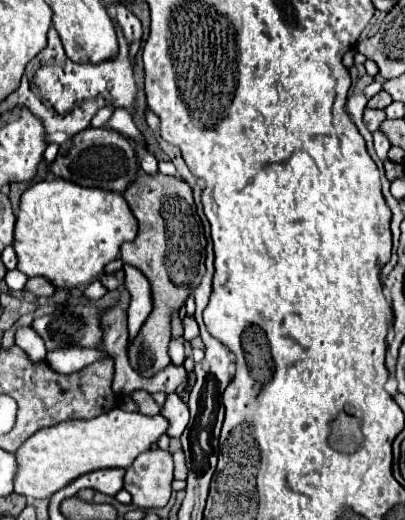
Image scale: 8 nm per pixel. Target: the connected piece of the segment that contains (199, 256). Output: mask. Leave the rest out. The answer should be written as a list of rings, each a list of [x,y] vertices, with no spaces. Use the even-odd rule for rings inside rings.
[[[143,173],[127,187],[123,197],[139,221],[139,233],[135,241],[121,247],[121,259],[149,279],[153,293],[153,311],[139,329],[137,337],[129,341],[127,353],[131,367],[141,377],[153,377],[171,363],[167,345],[171,339],[173,313],[185,305],[187,297],[193,295],[205,275],[207,237],[193,203],[191,187],[179,177]]]

